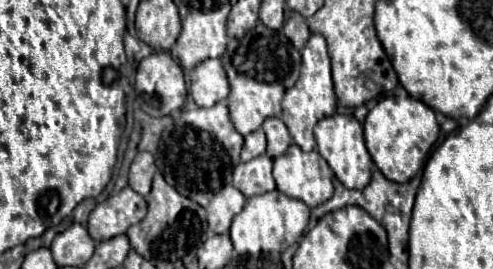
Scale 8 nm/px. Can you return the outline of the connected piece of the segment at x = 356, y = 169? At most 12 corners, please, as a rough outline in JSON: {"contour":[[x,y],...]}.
{"contour":[[353,115],[317,123],[317,151],[347,189],[371,179],[363,125]]}

